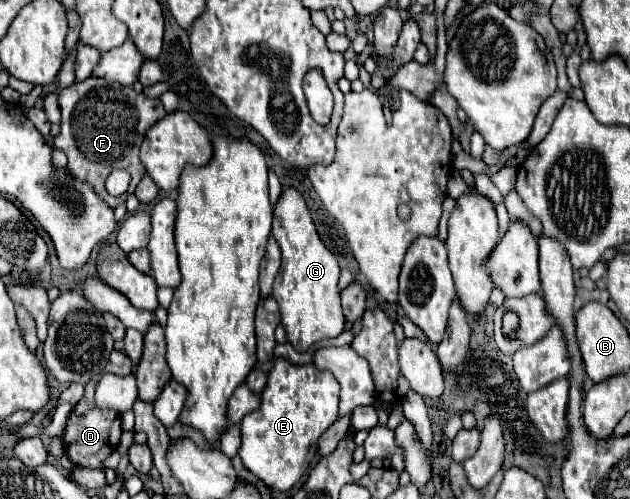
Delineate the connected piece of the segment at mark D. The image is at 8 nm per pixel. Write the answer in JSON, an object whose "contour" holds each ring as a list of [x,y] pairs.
{"contour":[[[90,380],[86,384],[84,398],[74,406],[66,420],[66,428],[62,434],[64,442],[64,452],[68,458],[74,462],[78,468],[92,468],[92,470],[102,470],[104,460],[116,450],[120,436],[122,436],[122,426],[120,426],[120,414],[114,410],[98,410],[94,406],[94,388],[96,380]]]}

